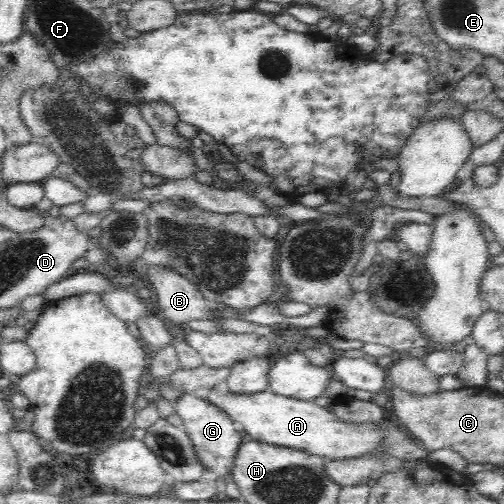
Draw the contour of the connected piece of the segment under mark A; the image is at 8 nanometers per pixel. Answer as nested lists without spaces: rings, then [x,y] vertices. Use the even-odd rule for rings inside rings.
[[[211,388],[202,398],[220,408],[239,429],[246,432],[246,436],[258,442],[274,444],[276,448],[304,450],[332,461],[383,451],[380,450],[380,431],[377,426],[355,426],[340,422],[328,408],[320,408],[313,401],[285,398],[268,390],[257,394],[236,394],[229,390],[221,394],[215,388]]]

